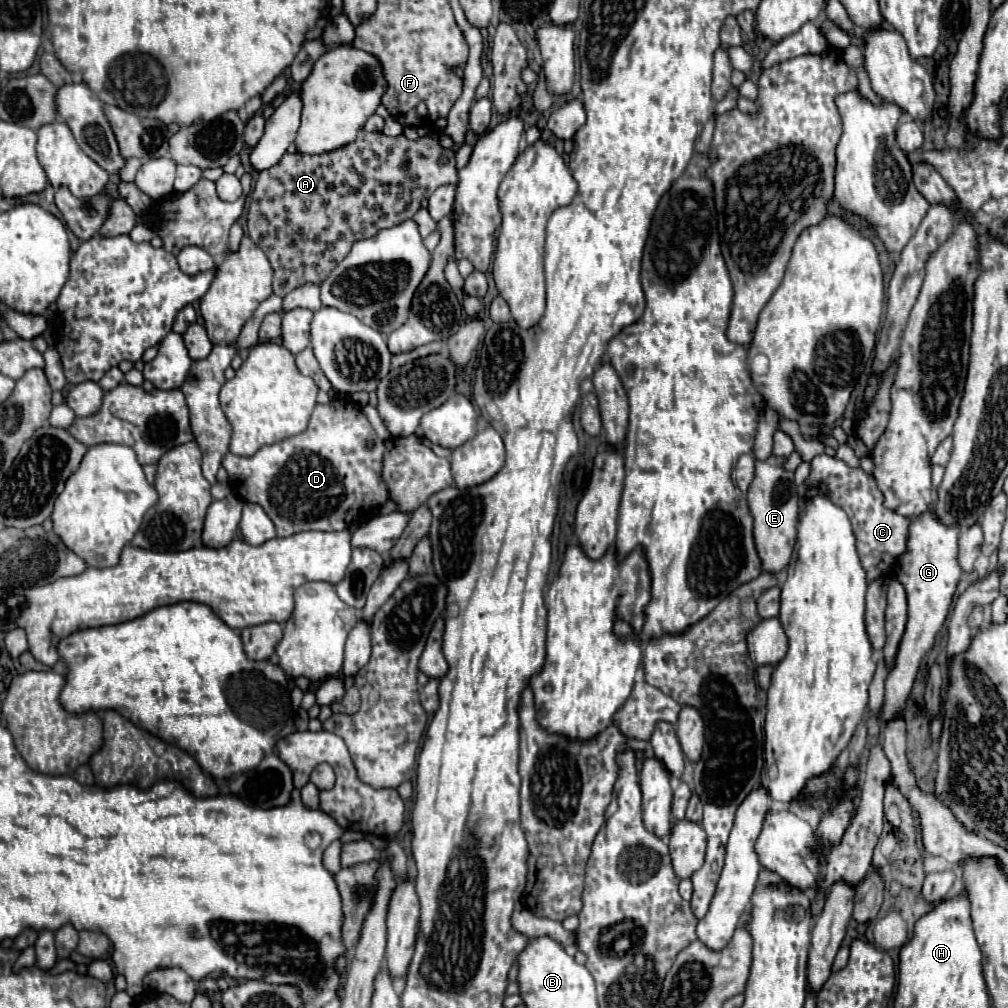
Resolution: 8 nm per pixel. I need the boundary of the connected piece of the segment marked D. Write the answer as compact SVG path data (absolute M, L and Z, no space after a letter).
M332 400L314 408L310 424L302 434L262 446L250 458L226 454L222 466L230 476L230 488L246 502L260 504L274 520L278 536L292 536L302 530L344 530L350 526L350 516L354 522L360 514L382 506L390 498L388 484L382 480L382 456L384 442L378 440L362 408L350 400Z

